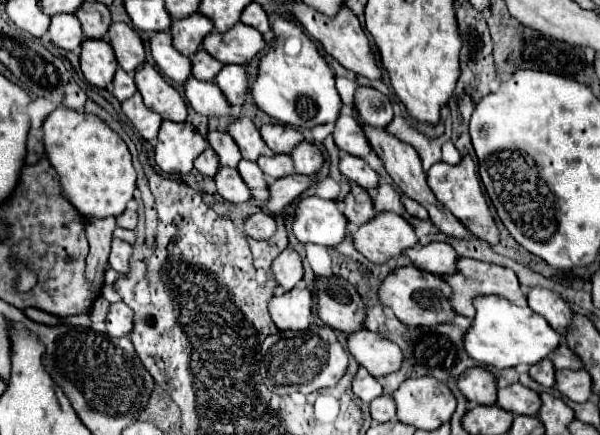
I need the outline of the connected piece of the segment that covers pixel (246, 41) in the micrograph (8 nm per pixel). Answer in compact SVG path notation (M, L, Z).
M236 23L228 33L210 33L202 49L206 49L214 59L226 63L238 63L248 65L262 49L266 47L266 41L258 29L248 27L244 23Z

